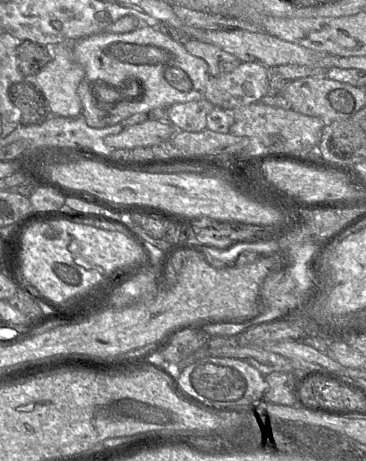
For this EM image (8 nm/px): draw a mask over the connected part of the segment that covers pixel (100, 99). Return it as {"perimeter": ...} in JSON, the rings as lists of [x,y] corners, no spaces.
{"perimeter":[[[145,24],[128,33],[104,31],[79,39],[73,45],[73,54],[85,71],[85,80],[78,87],[82,105],[80,116],[89,127],[96,129],[119,124],[136,113],[203,99],[207,82],[211,77],[208,65],[203,59],[191,55],[184,45]]]}

